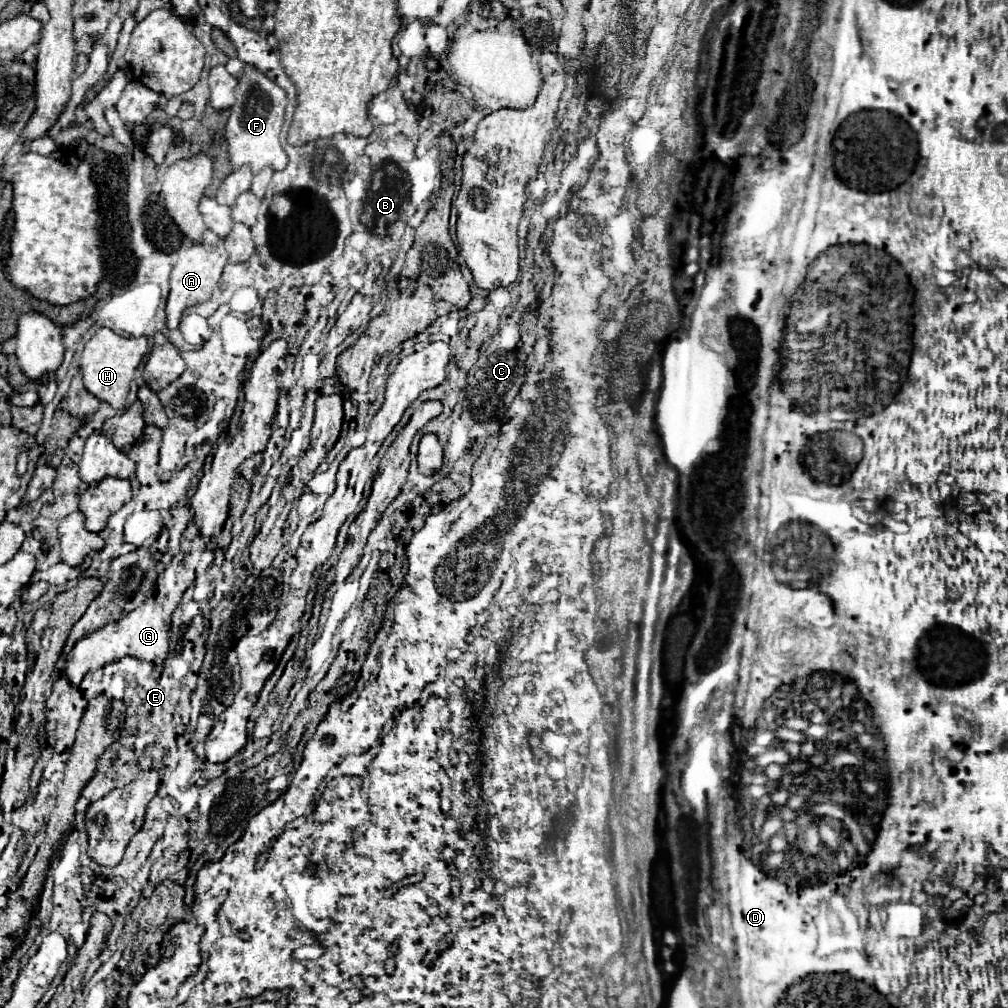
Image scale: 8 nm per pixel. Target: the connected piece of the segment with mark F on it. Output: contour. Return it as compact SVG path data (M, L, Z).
M247 68L245 74L239 76L235 98L237 100L231 108L231 116L225 128L227 154L233 170L243 164L249 164L253 174L261 172L267 166L273 170L283 170L287 166L287 154L281 148L279 132L283 126L283 114L287 104L285 90L281 90L273 80L263 76L259 70Z

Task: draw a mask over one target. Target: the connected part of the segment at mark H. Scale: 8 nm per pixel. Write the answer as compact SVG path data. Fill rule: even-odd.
M101 328L87 344L85 350L81 352L79 358L79 368L83 374L83 384L85 388L101 402L107 402L109 406L113 406L115 410L125 408L125 398L129 392L129 384L133 380L135 368L139 366L139 362L143 360L143 356L147 354L147 338L123 338L119 334L115 334L109 328Z

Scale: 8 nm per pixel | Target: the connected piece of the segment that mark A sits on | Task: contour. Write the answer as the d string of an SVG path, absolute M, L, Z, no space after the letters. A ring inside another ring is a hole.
M209 230L205 232L205 240L203 240L203 242L191 244L189 248L183 248L183 250L181 250L181 256L179 256L177 264L173 266L173 270L171 270L171 280L169 280L171 290L169 290L167 308L165 308L167 328L169 328L169 330L175 330L175 328L179 326L179 320L181 320L181 314L183 314L185 308L195 306L195 304L201 304L201 302L207 302L207 300L211 298L211 292L213 292L213 288L217 286L225 264L227 264L225 244L223 244L221 238L213 236Z

